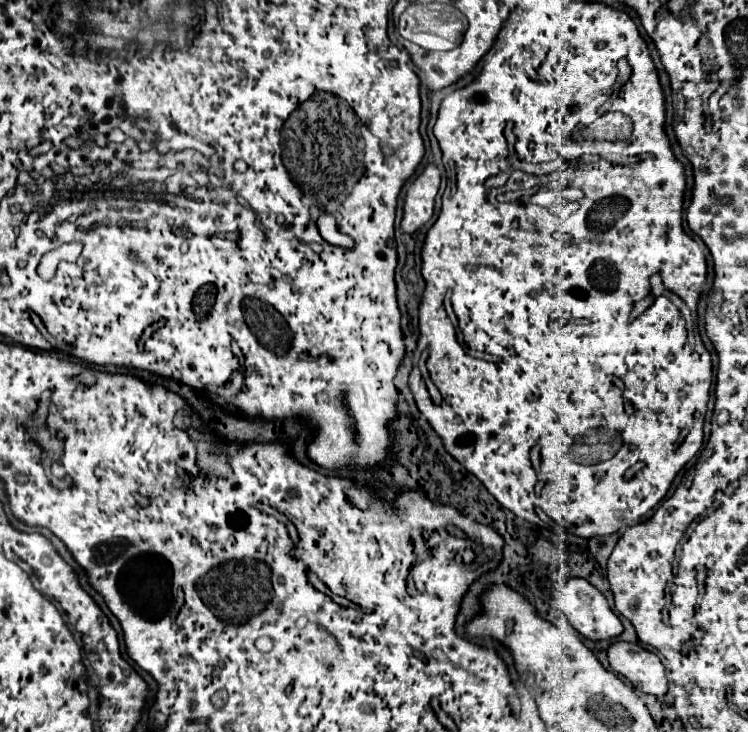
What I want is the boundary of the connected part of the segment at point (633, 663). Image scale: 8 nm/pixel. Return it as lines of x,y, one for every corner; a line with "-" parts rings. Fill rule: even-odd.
629,642
611,644
607,654
613,672
625,676
635,688
657,698
667,694
667,676
657,654

